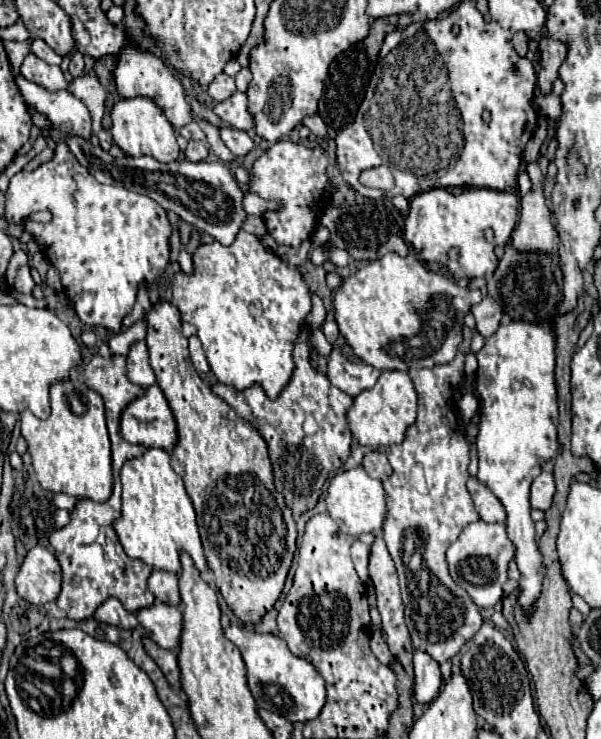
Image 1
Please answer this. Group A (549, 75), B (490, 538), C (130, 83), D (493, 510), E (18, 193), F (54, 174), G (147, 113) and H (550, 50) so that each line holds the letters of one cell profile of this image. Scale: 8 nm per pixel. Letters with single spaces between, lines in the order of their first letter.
A H
B
C
D
E F
G

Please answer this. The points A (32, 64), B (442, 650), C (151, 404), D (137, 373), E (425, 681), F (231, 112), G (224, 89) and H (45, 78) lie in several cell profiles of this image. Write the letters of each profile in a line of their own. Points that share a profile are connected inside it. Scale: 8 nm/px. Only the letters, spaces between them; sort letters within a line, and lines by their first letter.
A H
B
C
D
E
F
G

